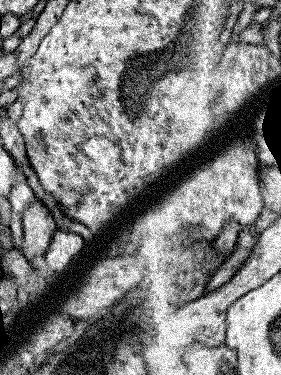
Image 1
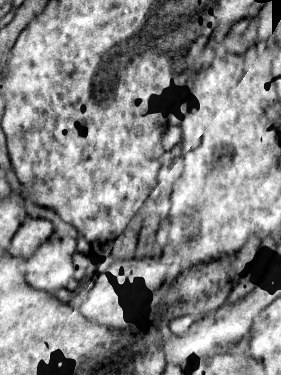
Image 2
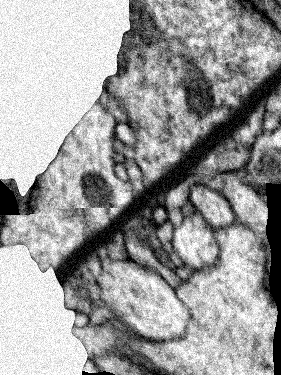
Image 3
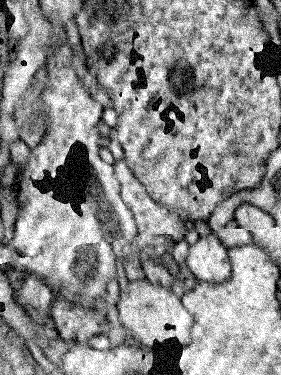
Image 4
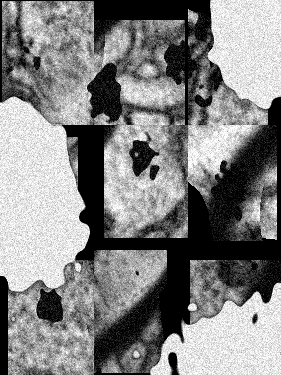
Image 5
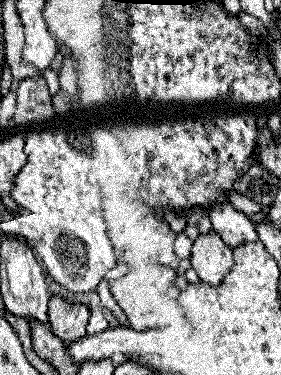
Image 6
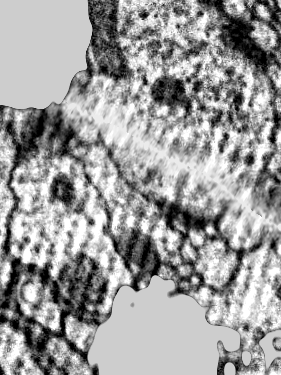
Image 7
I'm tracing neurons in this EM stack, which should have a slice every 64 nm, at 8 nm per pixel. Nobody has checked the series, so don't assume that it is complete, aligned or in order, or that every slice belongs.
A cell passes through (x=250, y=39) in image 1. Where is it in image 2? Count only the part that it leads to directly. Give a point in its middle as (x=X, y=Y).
(x=238, y=45)

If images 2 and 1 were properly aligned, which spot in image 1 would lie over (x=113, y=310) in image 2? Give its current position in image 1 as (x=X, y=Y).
(x=78, y=305)

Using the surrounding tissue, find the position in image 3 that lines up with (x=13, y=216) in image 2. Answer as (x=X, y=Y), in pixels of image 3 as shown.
(x=228, y=182)

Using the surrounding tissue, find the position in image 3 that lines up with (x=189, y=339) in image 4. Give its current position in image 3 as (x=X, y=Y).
(x=184, y=333)

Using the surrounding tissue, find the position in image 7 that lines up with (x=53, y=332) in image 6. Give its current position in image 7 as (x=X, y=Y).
(x=66, y=336)

